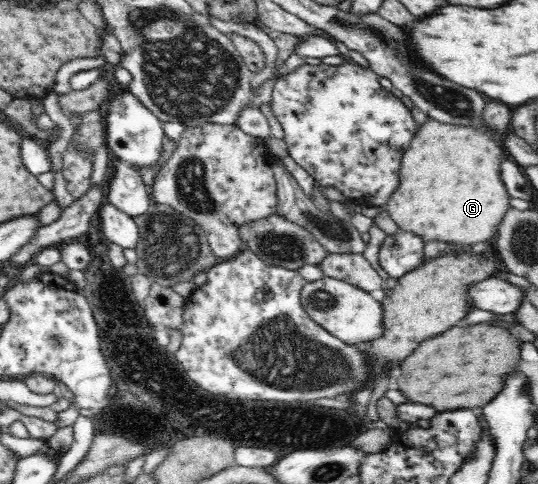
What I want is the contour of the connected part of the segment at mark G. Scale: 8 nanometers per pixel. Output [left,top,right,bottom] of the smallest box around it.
[384,102,514,246]

